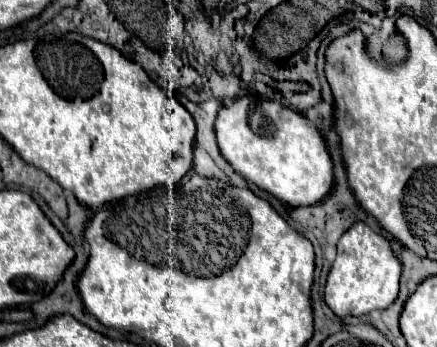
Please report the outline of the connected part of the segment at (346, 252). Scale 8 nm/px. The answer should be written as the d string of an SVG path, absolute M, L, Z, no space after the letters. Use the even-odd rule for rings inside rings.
M356 222L340 240L338 240L338 256L332 262L332 268L326 278L324 300L328 308L344 318L344 316L364 316L372 310L388 308L398 296L402 264L394 256L390 244L376 232L372 232L364 222Z

